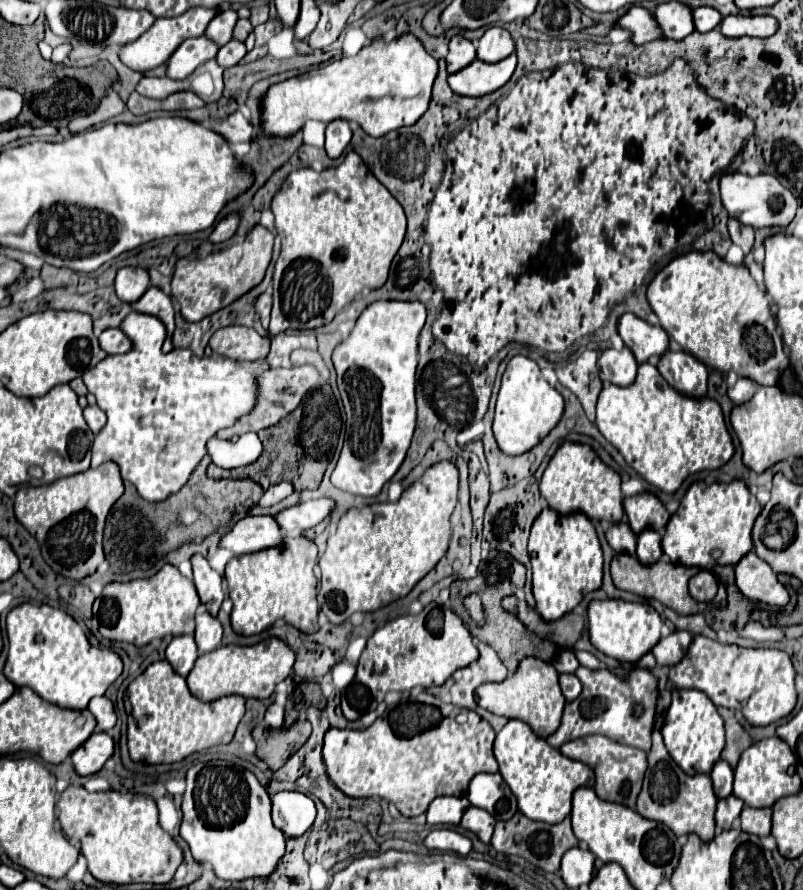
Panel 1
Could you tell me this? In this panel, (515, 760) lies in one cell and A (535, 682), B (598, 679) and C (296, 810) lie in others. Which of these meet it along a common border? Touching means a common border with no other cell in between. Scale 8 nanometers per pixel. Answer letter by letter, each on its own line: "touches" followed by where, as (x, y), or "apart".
A: touches (529, 726)
B: touches (550, 744)
C: apart

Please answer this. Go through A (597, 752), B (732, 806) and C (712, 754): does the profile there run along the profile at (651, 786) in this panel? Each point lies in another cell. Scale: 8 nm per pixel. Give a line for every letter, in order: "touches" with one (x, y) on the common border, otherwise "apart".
A: touches (642, 780)
B: touches (714, 817)
C: touches (677, 763)

